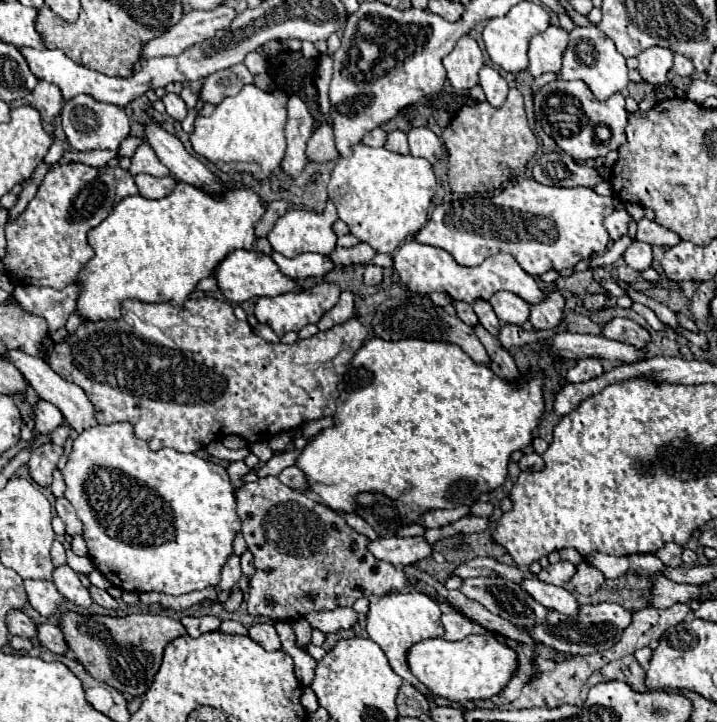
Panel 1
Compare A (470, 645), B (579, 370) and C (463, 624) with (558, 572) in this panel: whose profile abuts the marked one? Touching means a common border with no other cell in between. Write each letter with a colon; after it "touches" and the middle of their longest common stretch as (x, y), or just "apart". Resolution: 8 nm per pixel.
A: apart
B: apart
C: apart

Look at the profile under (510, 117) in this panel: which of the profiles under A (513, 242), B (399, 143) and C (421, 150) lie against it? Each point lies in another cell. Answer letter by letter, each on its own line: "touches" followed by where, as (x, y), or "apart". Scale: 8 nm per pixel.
A: touches (509, 182)
B: apart
C: touches (443, 146)

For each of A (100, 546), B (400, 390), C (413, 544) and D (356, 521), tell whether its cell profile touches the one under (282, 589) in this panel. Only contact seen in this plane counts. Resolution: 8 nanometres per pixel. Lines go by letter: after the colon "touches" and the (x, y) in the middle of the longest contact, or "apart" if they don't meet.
A: touches (236, 510)
B: touches (323, 504)
C: touches (380, 559)
D: touches (354, 528)

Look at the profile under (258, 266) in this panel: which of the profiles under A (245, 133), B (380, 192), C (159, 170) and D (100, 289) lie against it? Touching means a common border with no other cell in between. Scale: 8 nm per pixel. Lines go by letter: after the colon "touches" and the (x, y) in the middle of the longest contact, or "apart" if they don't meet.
A: apart
B: apart
C: apart
D: touches (229, 254)

